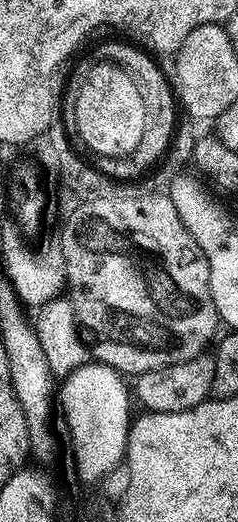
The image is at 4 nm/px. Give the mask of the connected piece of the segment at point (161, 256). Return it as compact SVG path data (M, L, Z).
M151 192L148 196L121 194L117 198L83 200L68 214L67 221L63 224L63 233L60 234L59 241L57 241L57 247L64 258L66 287L69 289L70 302L75 308L75 319L78 321L78 327L88 337L90 337L89 335L95 336L89 340L89 352L98 363L107 364L118 372L137 377L142 372L173 366L177 362L189 362L189 358L202 356L210 349L207 347L210 346L215 331L221 328L221 321L209 286L209 262L205 258L201 246L197 246L193 234L189 234L189 230L185 230L185 222L181 222L181 214L177 214L177 206L173 206L170 195L158 196L157 193Z

